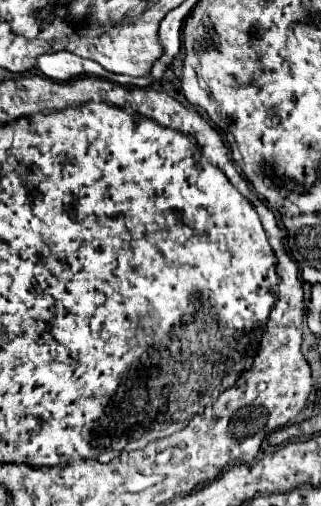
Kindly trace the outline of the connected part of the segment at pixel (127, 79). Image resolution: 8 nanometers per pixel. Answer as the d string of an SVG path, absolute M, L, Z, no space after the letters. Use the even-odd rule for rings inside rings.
M53 52L53 54L43 54L37 60L37 68L51 80L57 82L67 82L77 76L99 76L107 78L111 82L117 82L121 86L149 86L149 76L143 78L133 78L133 76L117 76L113 72L107 72L103 66L99 66L93 60L79 58L71 52Z

